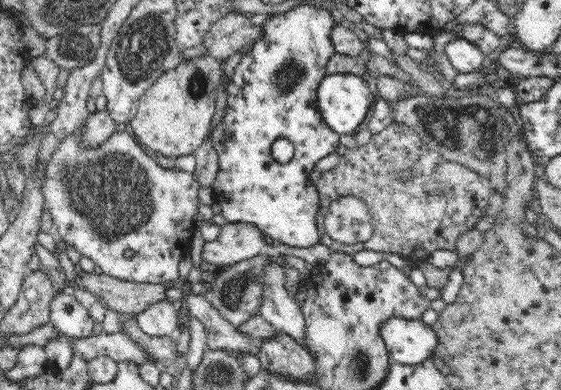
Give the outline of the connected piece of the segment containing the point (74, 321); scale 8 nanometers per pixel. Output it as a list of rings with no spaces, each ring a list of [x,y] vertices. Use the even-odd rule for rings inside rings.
[[[58,291],[51,301],[50,313],[51,322],[59,333],[72,339],[82,339],[94,335],[92,329],[96,327],[96,321],[71,292]]]

